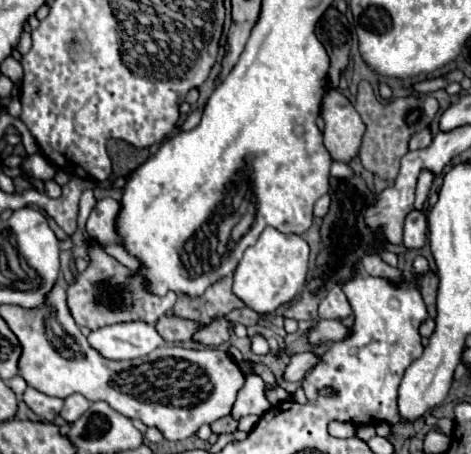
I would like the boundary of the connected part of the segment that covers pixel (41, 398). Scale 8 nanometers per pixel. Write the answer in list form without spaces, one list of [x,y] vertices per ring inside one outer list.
[[[27,388],[25,394],[23,394],[23,400],[45,422],[51,422],[63,408],[63,400],[61,398],[45,396],[45,394],[37,392],[35,388]]]

